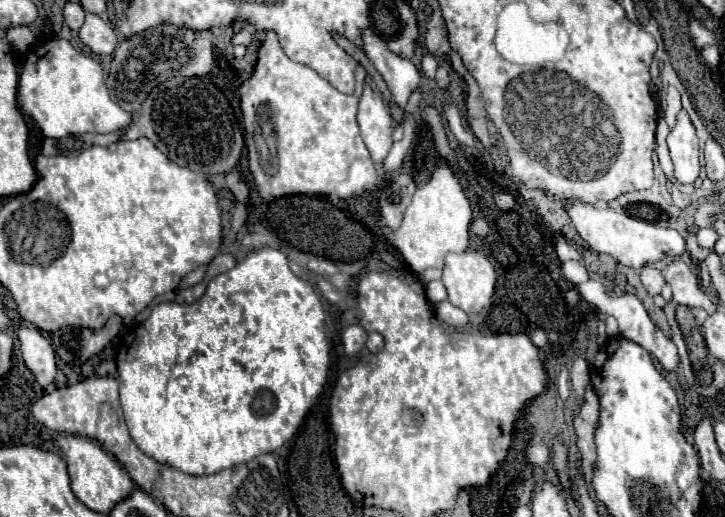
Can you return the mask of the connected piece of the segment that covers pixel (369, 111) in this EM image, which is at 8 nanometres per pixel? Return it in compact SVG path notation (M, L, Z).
M364 88L358 108L358 126L374 162L384 162L392 146L392 116L372 88Z

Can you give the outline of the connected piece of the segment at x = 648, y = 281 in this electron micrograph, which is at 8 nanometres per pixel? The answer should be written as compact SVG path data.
M654 264L644 266L640 280L642 280L642 284L644 284L644 288L648 290L650 296L660 294L660 290L662 290L662 286L664 286L664 276L662 276L662 272L660 272Z

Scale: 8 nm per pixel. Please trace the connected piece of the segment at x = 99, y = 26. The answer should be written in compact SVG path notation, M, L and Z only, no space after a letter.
M86 14L86 22L80 28L80 40L94 52L94 54L112 54L118 42L118 36L110 22L104 22L96 14Z

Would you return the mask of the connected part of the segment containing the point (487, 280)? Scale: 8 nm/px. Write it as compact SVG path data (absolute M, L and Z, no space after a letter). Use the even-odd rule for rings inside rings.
M466 250L462 254L448 254L446 264L442 270L442 282L448 290L448 300L462 308L466 314L480 312L492 304L492 294L496 286L496 270L490 264L488 256L480 250Z

